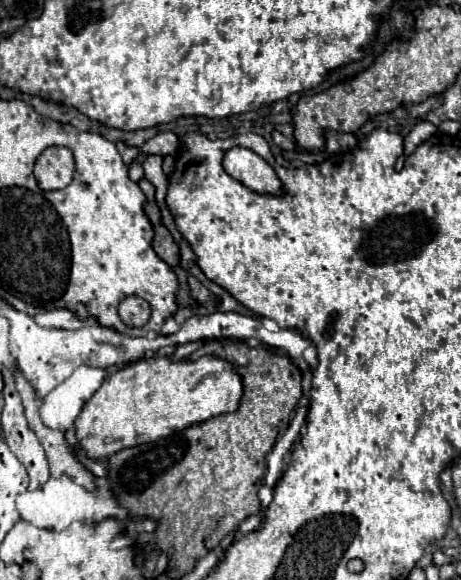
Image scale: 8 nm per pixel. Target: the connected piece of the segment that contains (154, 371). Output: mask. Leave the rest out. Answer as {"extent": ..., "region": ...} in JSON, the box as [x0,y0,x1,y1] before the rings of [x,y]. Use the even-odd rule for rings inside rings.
{"extent":[76,356,242,458],"region":[[[172,356],[138,358],[106,376],[100,390],[76,418],[76,434],[90,458],[110,456],[122,448],[166,438],[212,416],[234,412],[242,392],[242,378],[234,372],[234,366],[218,356],[202,356],[198,360],[172,360]]]}

